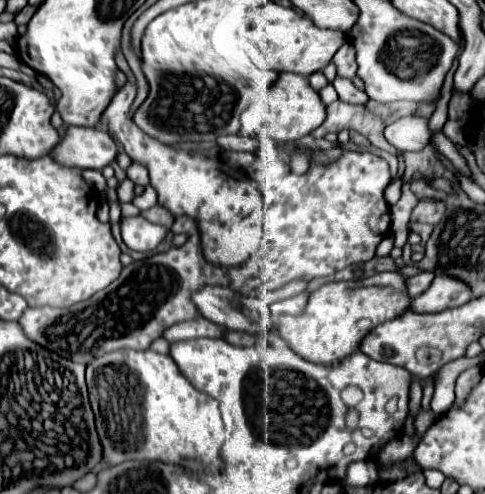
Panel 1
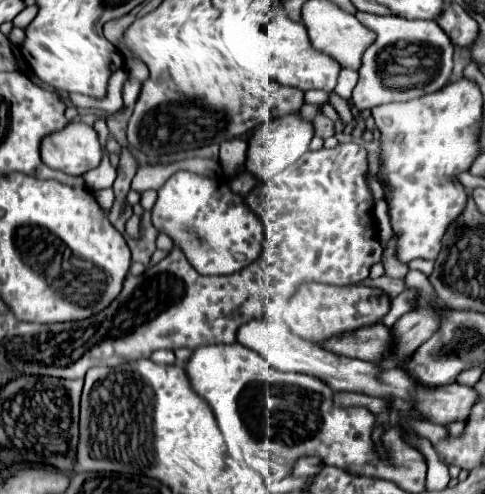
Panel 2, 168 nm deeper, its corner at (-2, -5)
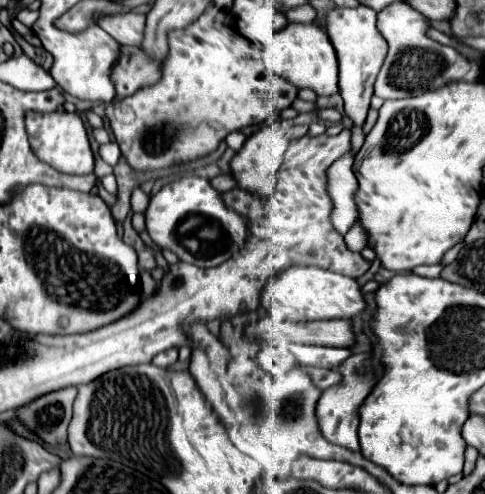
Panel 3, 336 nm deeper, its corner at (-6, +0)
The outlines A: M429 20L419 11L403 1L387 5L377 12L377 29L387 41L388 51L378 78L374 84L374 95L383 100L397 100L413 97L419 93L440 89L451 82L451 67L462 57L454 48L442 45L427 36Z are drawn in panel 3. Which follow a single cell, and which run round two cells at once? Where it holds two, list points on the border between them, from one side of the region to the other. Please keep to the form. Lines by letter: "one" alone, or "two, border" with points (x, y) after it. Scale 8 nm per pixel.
A: one

